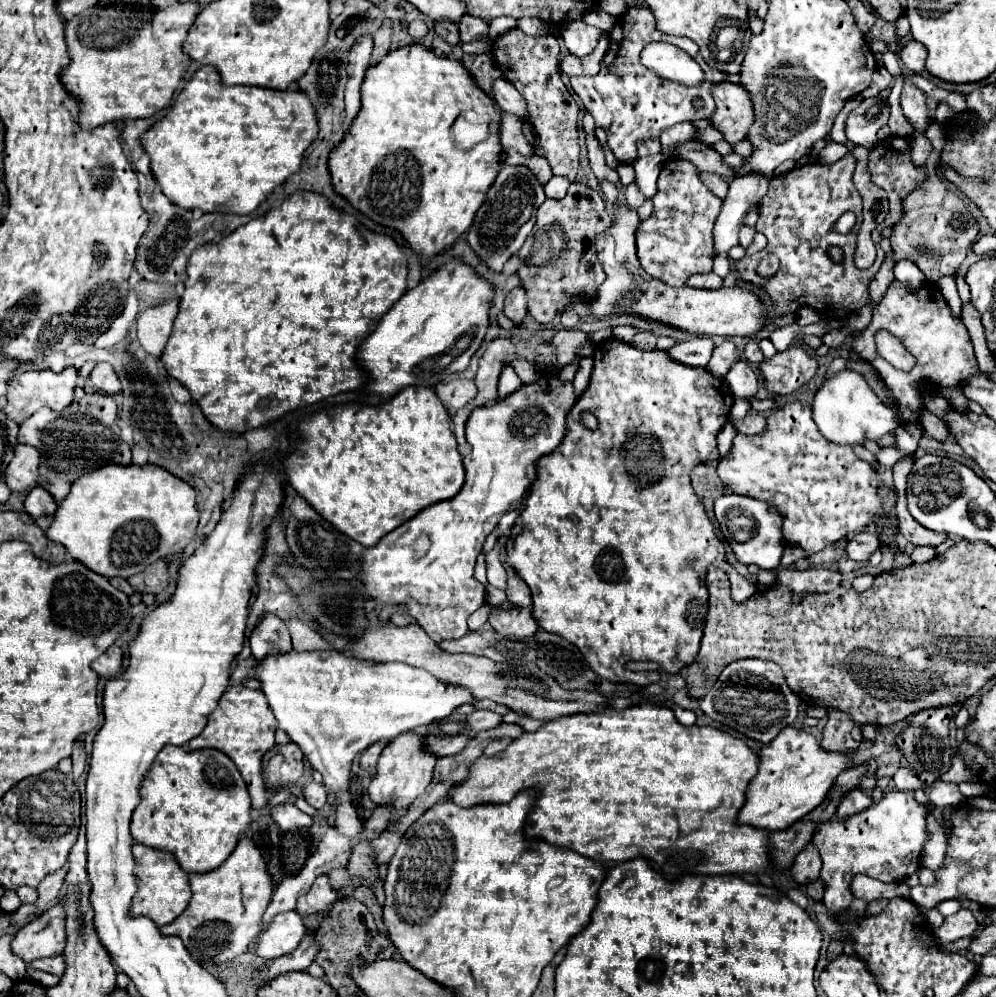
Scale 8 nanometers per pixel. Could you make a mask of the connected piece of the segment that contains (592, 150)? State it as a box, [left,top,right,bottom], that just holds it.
[586,137,612,181]

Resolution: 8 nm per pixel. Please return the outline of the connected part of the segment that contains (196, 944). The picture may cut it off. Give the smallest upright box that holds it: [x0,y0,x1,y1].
[160,837,274,963]

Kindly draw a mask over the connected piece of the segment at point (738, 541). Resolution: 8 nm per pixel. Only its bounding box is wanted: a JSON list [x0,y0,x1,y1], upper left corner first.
[714,495,784,569]

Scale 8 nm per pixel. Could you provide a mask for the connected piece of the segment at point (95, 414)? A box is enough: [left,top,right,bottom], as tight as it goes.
[18,395,132,503]

